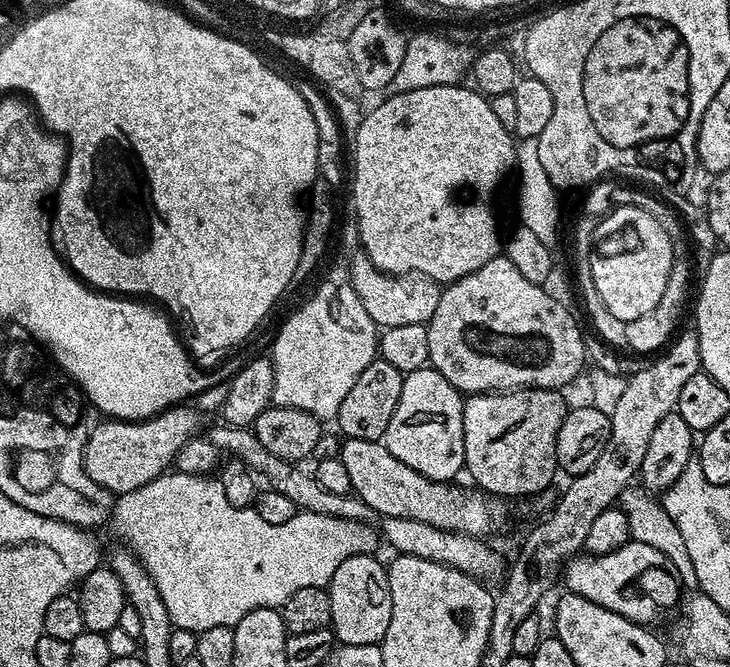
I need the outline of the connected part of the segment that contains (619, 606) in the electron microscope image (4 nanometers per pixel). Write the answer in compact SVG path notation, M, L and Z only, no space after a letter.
M629 539L627 544L623 544L618 550L610 554L601 556L590 556L587 554L577 554L565 563L562 569L562 584L565 584L567 591L574 596L581 596L606 610L614 610L614 614L622 614L635 624L645 626L651 625L655 616L660 616L664 608L672 608L676 604L676 588L681 587L681 580L675 572L675 567L665 554L656 550L645 542L638 542Z

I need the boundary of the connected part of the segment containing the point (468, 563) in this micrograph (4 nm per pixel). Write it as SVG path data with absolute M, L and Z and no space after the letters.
M385 516L378 524L381 539L390 544L395 553L414 557L425 558L426 561L434 561L448 565L466 573L476 579L488 580L503 575L506 568L501 556L488 544L483 537L464 535L461 532L439 530L438 527L429 526L424 522L414 522L413 519L394 518Z

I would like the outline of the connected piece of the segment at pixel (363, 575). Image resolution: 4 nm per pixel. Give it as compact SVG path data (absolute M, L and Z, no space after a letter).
M372 554L351 556L334 570L334 578L328 583L330 598L330 625L340 644L370 646L379 644L390 626L390 582L387 567L379 564Z

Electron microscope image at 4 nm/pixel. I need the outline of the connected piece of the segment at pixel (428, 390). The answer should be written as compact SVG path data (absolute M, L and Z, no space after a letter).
M425 366L407 373L383 444L398 462L406 462L410 470L418 470L427 480L455 481L456 475L465 471L464 401L460 391L450 386L436 368Z

